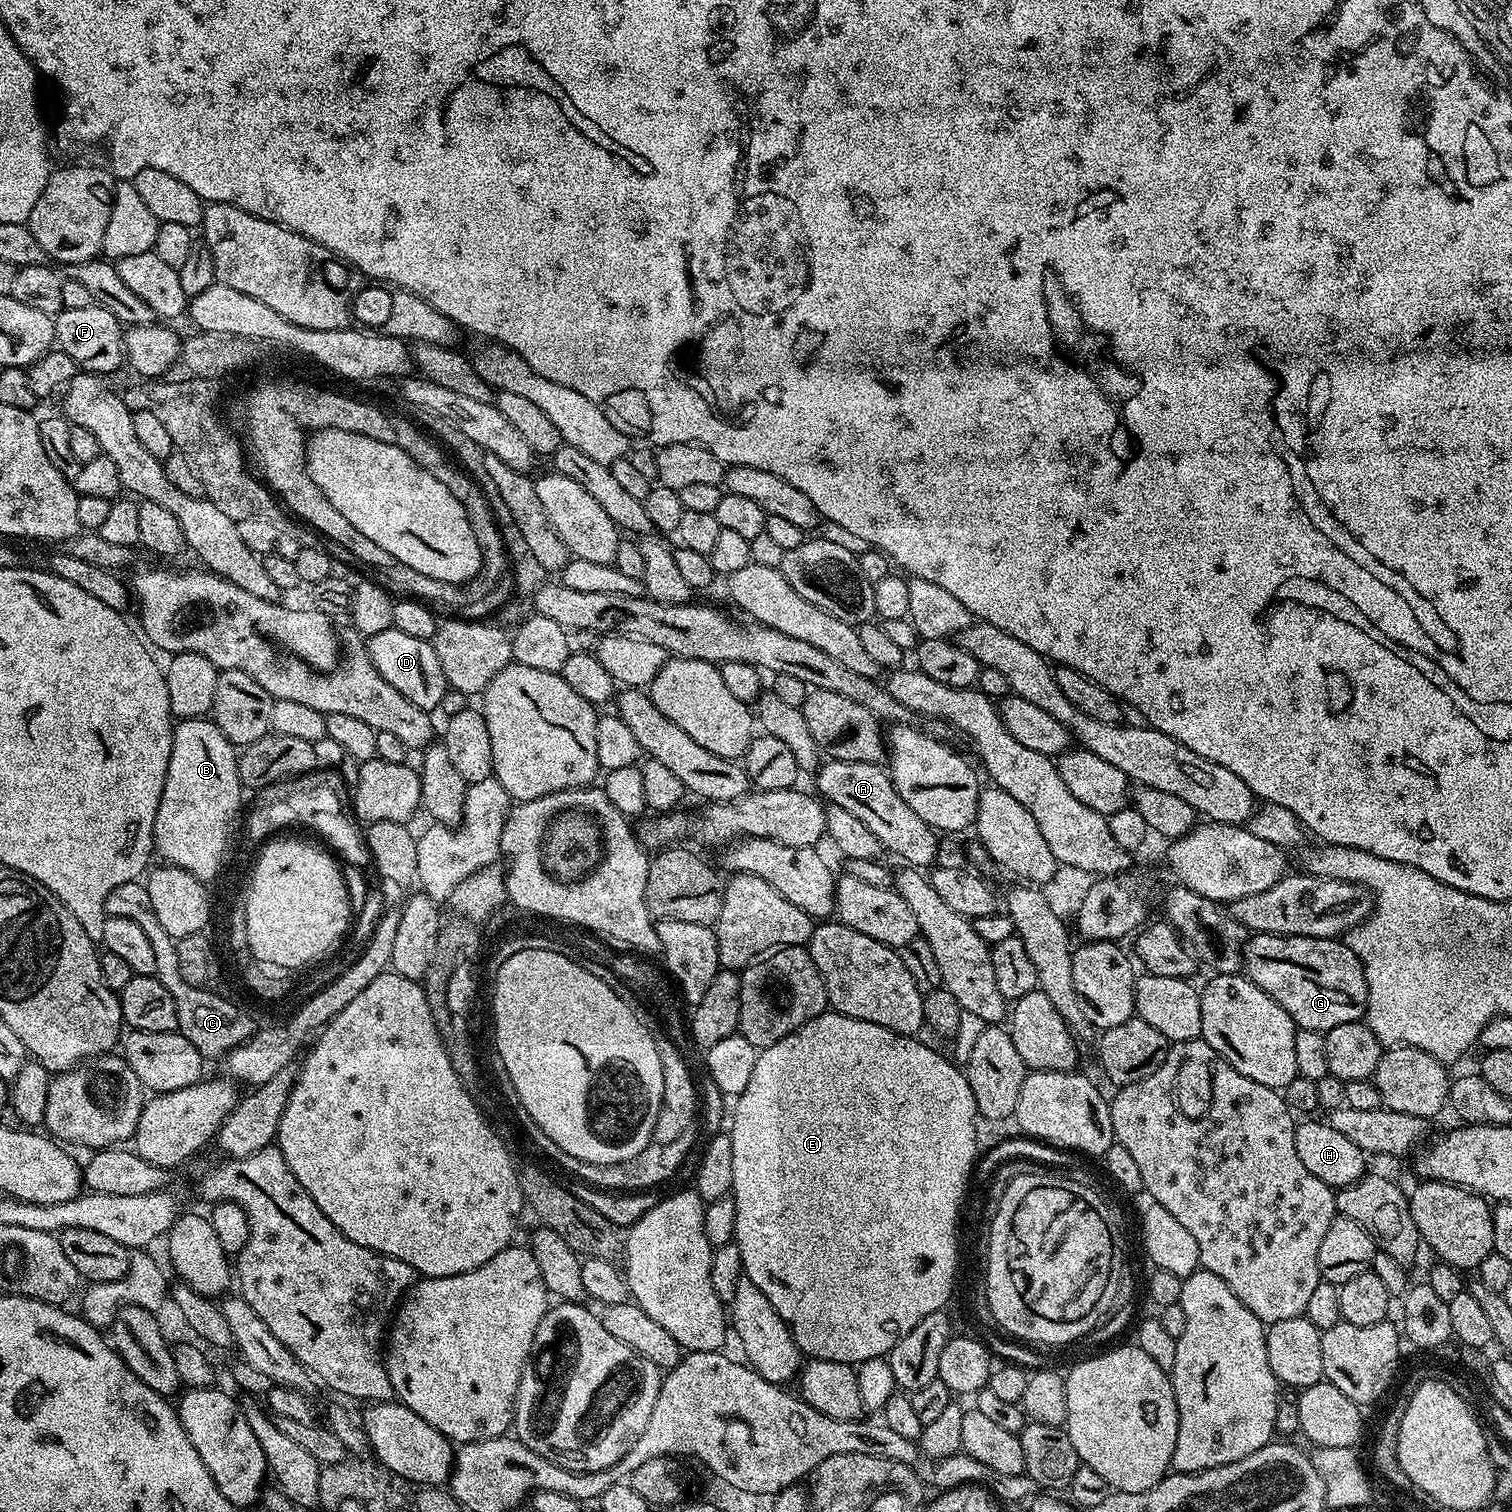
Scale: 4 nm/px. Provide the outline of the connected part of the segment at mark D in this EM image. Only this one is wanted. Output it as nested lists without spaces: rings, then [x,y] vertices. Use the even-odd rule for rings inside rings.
[[[393,627],[382,630],[382,634],[367,637],[366,643],[378,674],[386,678],[386,682],[390,682],[398,694],[410,698],[410,702],[419,708],[439,709],[449,687],[432,643],[422,638],[410,638],[410,634],[402,634],[402,630]]]

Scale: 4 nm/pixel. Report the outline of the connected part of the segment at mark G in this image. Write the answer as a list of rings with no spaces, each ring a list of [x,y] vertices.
[[[1249,935],[1242,972],[1290,1014],[1297,1028],[1326,1033],[1346,1022],[1363,1021],[1368,1010],[1366,974],[1358,954],[1340,938]]]

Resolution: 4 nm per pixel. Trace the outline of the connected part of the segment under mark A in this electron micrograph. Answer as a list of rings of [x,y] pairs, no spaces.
[[[828,758],[816,769],[814,779],[815,791],[828,804],[842,806],[842,810],[861,820],[878,837],[885,853],[893,852],[904,859],[905,865],[921,870],[931,869],[937,863],[941,837],[935,828],[922,822],[922,818],[902,802],[902,794],[898,794],[891,775],[880,764]]]

